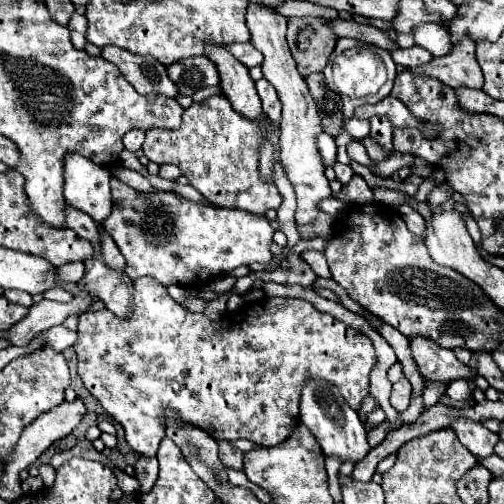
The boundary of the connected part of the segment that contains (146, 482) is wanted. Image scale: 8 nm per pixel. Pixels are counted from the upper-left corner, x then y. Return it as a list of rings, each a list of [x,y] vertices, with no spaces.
[[[138,458],[134,464],[134,476],[140,482],[140,494],[148,494],[158,478],[158,460],[156,458]]]

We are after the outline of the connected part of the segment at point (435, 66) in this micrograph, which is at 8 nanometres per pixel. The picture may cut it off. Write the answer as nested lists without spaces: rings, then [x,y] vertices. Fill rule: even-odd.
[[[468,38],[462,40],[462,44],[456,44],[446,56],[432,58],[428,64],[420,68],[412,68],[412,74],[424,74],[432,76],[436,80],[442,80],[450,88],[474,88],[482,90],[484,76],[478,68],[476,54],[474,54],[474,42]]]

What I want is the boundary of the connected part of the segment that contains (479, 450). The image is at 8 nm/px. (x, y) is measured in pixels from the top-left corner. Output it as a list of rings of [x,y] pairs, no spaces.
[[[460,418],[452,424],[458,440],[468,448],[478,460],[488,458],[494,452],[494,446],[498,442],[498,434],[484,428],[480,422],[472,422],[466,418]]]

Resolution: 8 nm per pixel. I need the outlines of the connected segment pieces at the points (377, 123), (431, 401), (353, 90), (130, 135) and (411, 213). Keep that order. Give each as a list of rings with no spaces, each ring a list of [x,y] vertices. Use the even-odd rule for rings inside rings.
[[[372,116],[372,118],[370,118],[370,124],[372,124],[370,136],[372,136],[386,152],[392,152],[392,124],[390,124],[388,120],[384,120],[382,116]]]
[[[430,382],[430,388],[426,388],[426,392],[424,392],[424,409],[430,408],[430,406],[434,406],[438,400],[440,400],[440,394],[442,392],[438,392],[438,388],[448,388],[448,384],[438,384],[438,382]]]
[[[338,38],[334,52],[323,70],[323,74],[328,88],[340,94],[343,104],[343,119],[344,122],[348,122],[354,116],[354,110],[358,106],[380,102],[380,100],[384,100],[390,94],[394,78],[396,78],[396,64],[392,62],[390,54],[386,50],[378,48],[378,46],[358,40],[350,40],[350,38]],[[384,64],[386,64],[386,68],[384,68]],[[386,70],[388,70],[388,80],[386,80]]]
[[[130,130],[124,136],[124,148],[130,152],[138,152],[144,142],[144,132],[142,130]]]
[[[404,204],[404,206],[400,206],[398,210],[400,210],[402,218],[406,220],[406,226],[408,226],[416,236],[426,236],[426,220],[424,220],[412,206]]]

